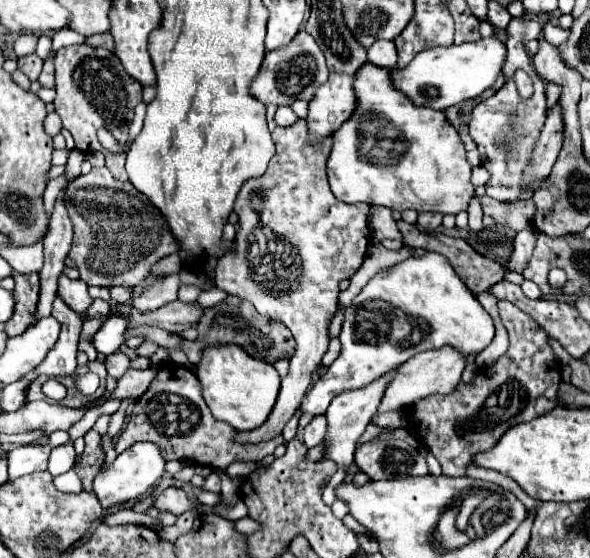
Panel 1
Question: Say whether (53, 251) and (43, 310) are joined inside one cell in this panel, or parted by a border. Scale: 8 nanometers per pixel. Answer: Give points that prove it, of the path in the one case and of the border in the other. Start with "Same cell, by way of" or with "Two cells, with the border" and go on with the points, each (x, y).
Same cell, by way of (54, 271)

